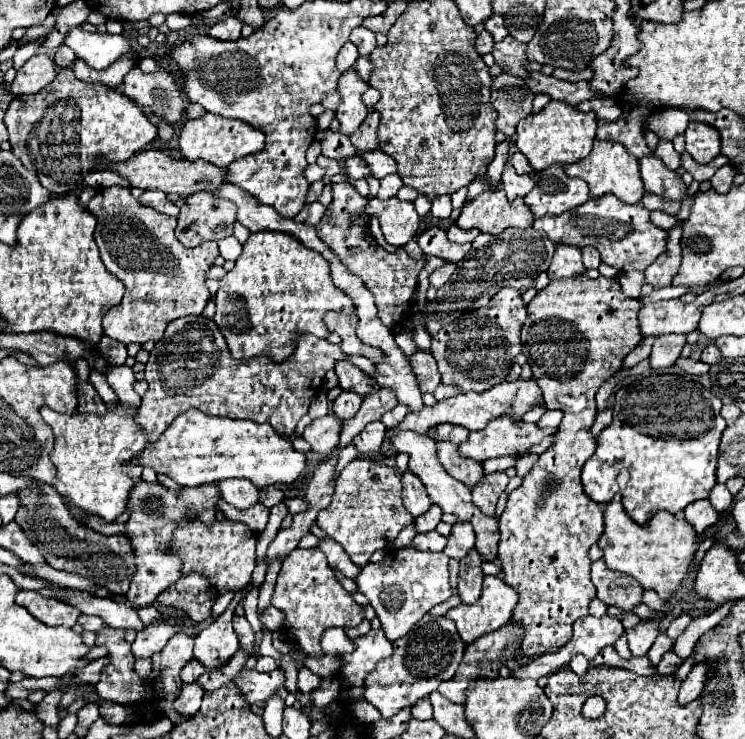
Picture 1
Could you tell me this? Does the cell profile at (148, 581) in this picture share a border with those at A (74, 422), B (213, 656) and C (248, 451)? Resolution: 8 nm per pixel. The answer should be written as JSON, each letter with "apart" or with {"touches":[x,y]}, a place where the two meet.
{"A":{"touches":[130,493]},"B":"apart","C":{"touches":[198,485]}}

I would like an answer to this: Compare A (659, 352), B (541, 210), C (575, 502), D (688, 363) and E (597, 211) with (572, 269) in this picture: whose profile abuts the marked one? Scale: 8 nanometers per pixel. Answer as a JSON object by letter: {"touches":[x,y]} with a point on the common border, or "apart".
{"A":"apart","B":"apart","C":{"touches":[567,277]},"D":"apart","E":{"touches":[569,245]}}

